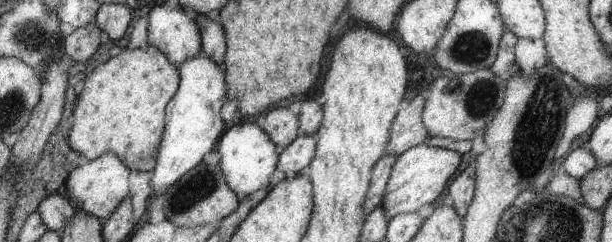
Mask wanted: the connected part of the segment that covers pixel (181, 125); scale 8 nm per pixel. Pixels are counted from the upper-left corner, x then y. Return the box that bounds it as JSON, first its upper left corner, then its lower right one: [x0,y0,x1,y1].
[151,53,227,196]

